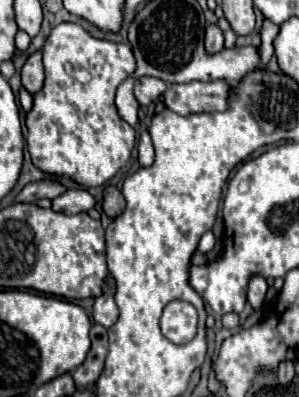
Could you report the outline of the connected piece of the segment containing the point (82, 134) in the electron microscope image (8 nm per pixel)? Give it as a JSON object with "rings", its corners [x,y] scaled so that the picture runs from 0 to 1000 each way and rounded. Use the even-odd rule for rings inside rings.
{"rings":[[[247,55],[194,60],[140,131],[154,202],[140,227],[107,237],[114,267],[87,282],[87,363],[107,413],[147,438],[221,443],[288,474],[341,469],[435,403],[448,373],[455,332],[395,292],[381,262],[388,222],[448,186],[448,136],[428,111],[314,96]],[[237,161],[294,161],[294,176]]]}

